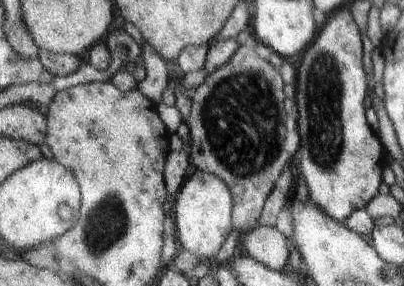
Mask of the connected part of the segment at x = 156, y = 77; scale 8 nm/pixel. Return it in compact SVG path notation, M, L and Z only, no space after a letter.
M146 42L146 45L143 45L143 50L147 77L141 82L139 88L146 94L146 97L150 97L159 106L162 104L164 91L170 85L170 65L158 53L153 43Z

